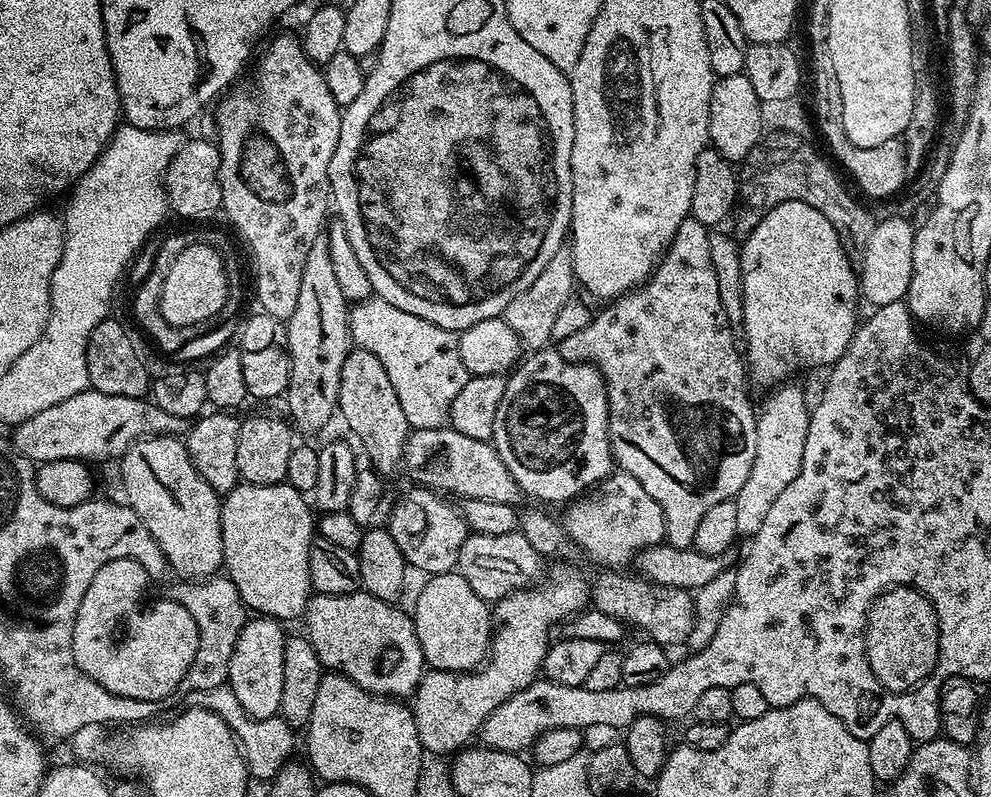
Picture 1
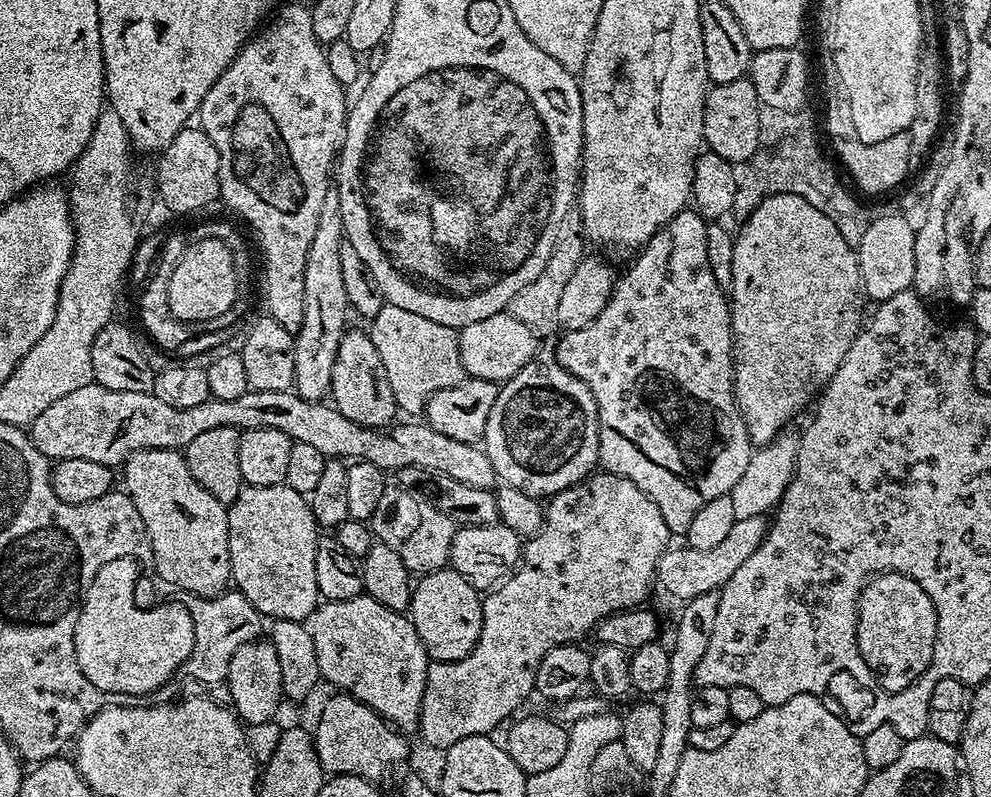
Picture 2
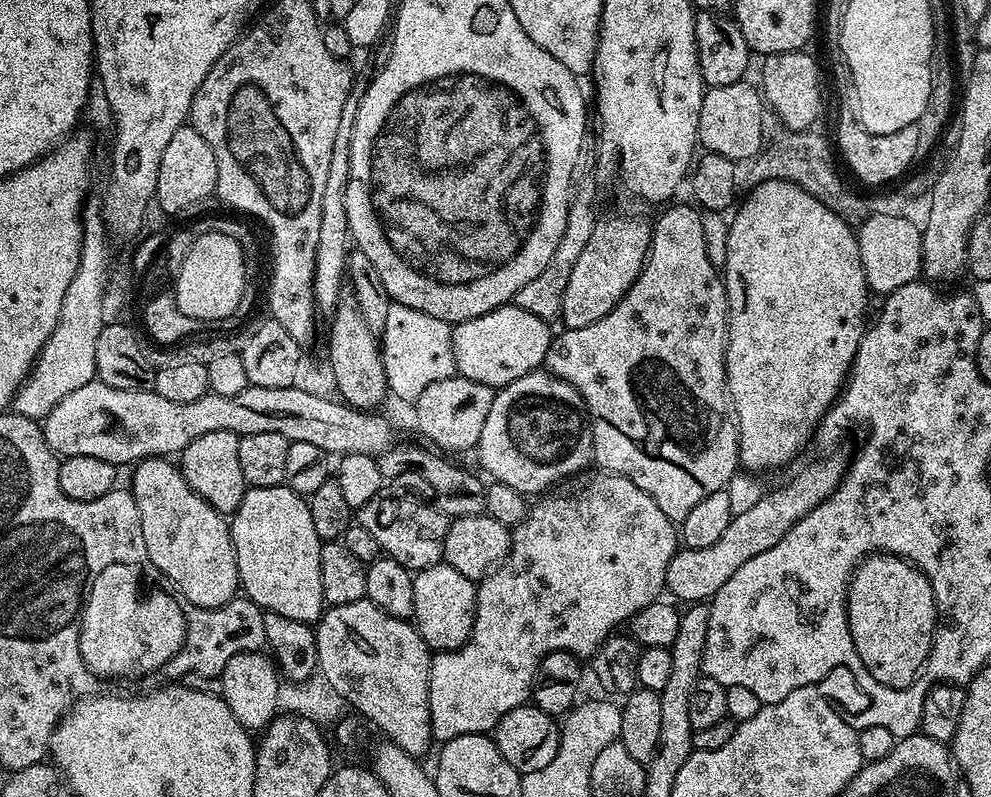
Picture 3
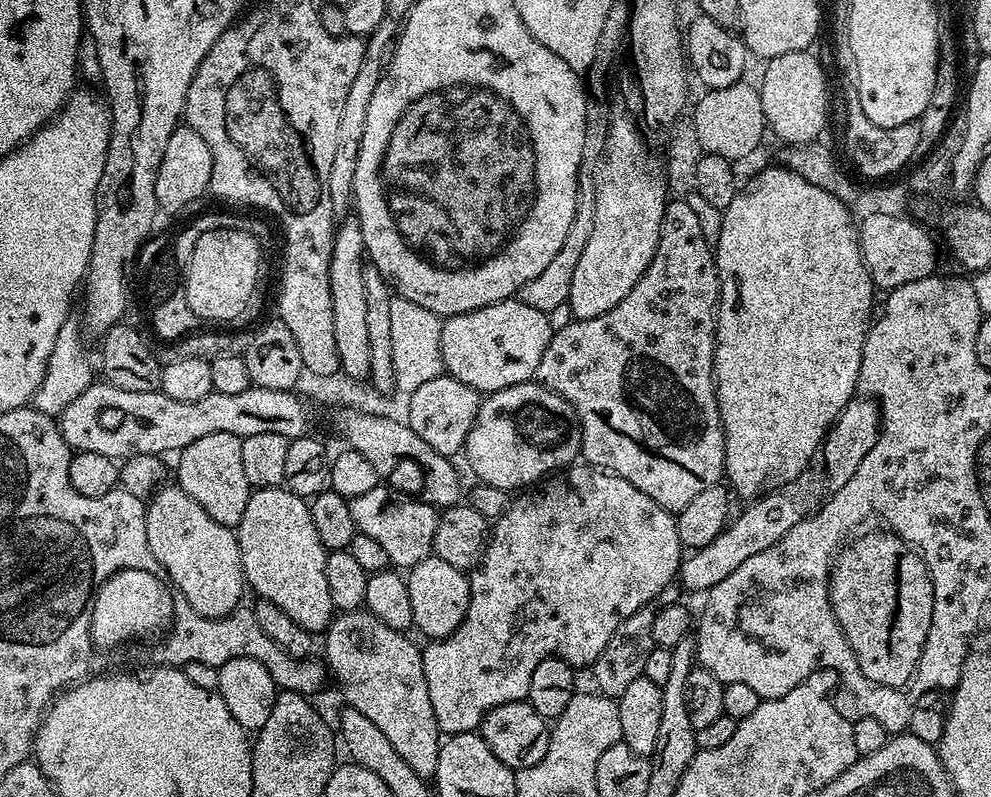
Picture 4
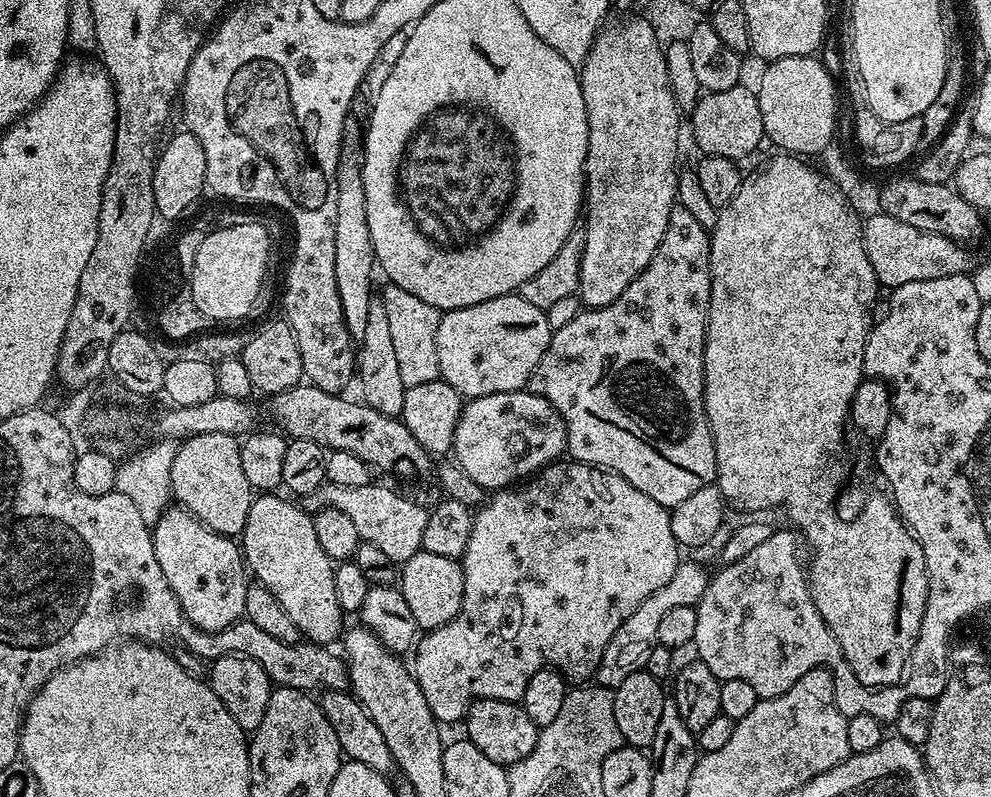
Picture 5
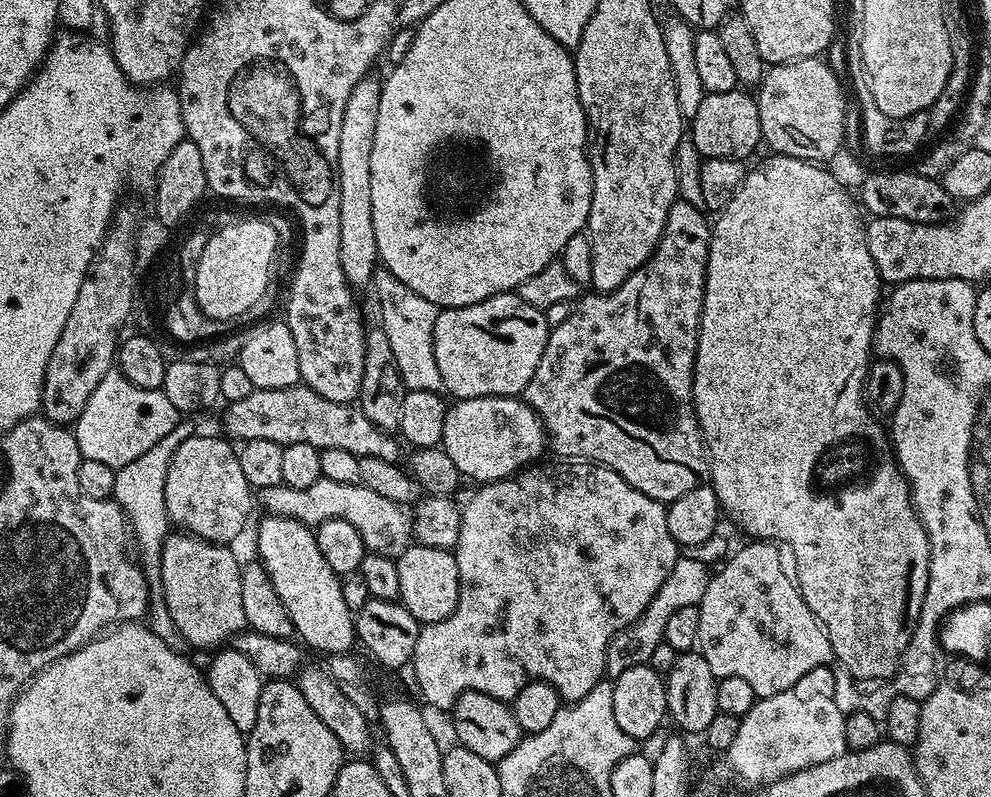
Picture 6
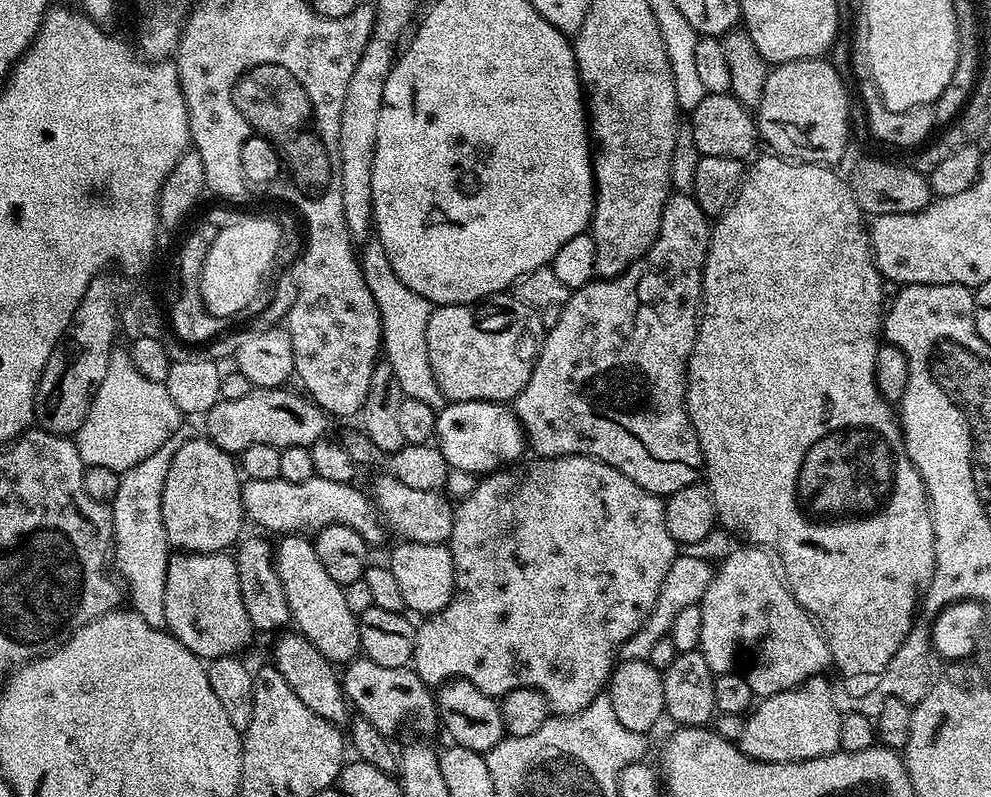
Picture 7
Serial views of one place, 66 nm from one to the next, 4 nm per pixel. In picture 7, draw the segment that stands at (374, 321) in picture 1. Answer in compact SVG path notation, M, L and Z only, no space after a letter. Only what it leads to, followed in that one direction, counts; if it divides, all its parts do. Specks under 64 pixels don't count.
M378 238L363 241L358 259L364 281L366 286L370 286L370 294L374 294L380 315L382 356L390 370L394 370L398 386L407 398L418 398L418 402L426 402L426 406L437 410L443 408L446 401L438 382L434 382L434 372L430 370L430 356L426 350L426 326L434 305L422 298L422 294L414 294L414 290L410 290L410 286L394 274L394 266L390 266L390 258Z

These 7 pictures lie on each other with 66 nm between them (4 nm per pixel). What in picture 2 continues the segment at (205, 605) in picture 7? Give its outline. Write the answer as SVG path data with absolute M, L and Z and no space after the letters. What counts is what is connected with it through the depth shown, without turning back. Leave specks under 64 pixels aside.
M147 448L122 465L123 491L138 506L152 547L152 568L168 584L197 598L220 595L229 587L228 509L210 490L198 486L184 461L183 451Z

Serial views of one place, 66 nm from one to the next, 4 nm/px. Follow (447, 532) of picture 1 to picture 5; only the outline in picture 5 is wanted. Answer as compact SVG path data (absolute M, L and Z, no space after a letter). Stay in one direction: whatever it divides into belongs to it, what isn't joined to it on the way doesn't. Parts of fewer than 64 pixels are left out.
M325 482L316 491L305 495L302 504L312 514L321 508L333 508L342 510L342 514L350 514L361 541L370 546L378 546L397 562L409 560L423 549L429 509L423 508L416 500L407 500L402 493L384 484L370 482L366 486L338 486Z

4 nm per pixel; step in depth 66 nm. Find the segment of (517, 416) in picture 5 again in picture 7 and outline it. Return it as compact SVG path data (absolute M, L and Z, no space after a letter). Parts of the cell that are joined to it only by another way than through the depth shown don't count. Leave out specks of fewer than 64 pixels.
M453 400L439 409L435 439L449 469L487 474L511 466L526 452L526 437L515 411L495 400Z

